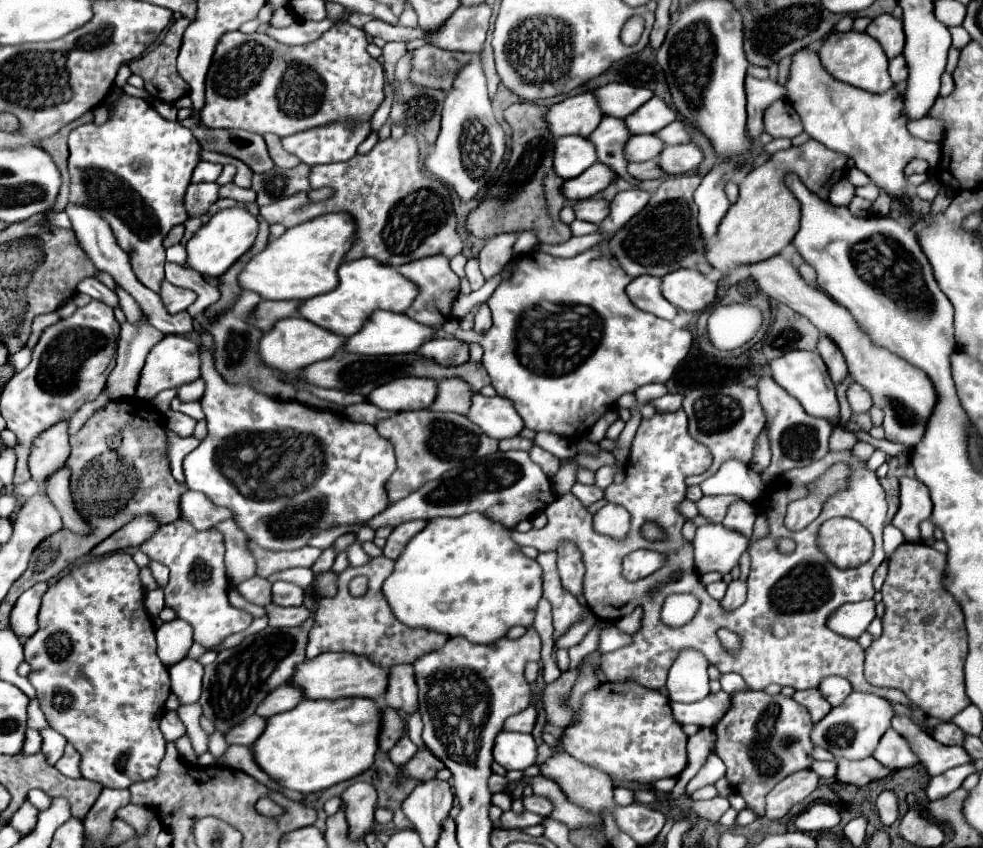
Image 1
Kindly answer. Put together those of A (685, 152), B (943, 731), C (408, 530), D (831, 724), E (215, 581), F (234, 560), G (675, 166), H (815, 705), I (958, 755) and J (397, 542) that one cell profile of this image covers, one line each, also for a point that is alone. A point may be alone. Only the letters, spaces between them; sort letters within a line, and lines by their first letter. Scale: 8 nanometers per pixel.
A G
B
C J
D
E
F
H
I

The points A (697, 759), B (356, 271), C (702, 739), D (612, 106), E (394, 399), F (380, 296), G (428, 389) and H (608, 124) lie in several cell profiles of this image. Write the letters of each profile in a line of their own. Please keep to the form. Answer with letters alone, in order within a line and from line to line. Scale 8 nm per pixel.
A C
B F
D
E G
H

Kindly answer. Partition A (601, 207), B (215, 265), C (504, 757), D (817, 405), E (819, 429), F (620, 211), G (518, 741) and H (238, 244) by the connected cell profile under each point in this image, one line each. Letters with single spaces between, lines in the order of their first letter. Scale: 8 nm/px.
A
B H
C G
D
E
F

